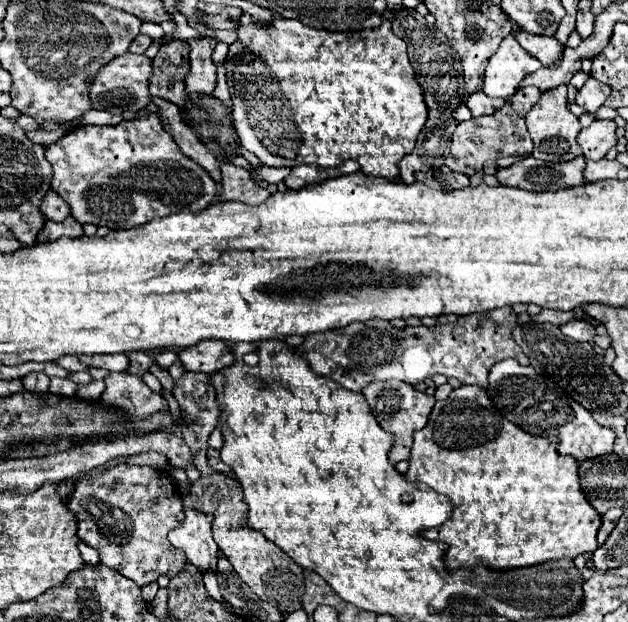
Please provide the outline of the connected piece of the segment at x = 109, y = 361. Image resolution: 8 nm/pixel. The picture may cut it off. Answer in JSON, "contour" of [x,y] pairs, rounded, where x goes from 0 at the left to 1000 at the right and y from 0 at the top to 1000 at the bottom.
{"contour":[[[126,572],[126,579],[135,588],[151,588],[151,592],[164,592],[174,598],[199,598],[202,592],[202,572]]]}

